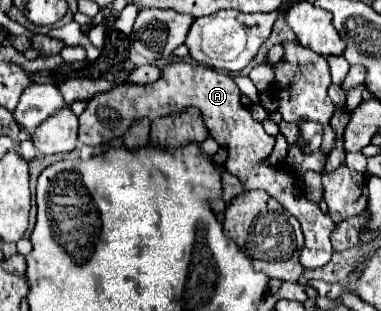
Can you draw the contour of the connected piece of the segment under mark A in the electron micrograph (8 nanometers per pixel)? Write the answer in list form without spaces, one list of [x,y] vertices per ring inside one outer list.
[[[184,61],[166,65],[162,69],[162,77],[156,83],[138,85],[138,83],[122,83],[114,85],[106,93],[98,93],[98,97],[92,97],[88,101],[86,111],[80,115],[80,129],[78,129],[78,141],[86,145],[102,145],[104,143],[104,129],[106,129],[106,143],[112,137],[122,137],[124,131],[132,125],[136,117],[162,117],[170,113],[180,113],[184,107],[194,105],[202,111],[204,125],[210,131],[210,137],[216,139],[220,145],[228,147],[228,159],[226,159],[226,171],[236,175],[246,189],[262,189],[276,197],[302,225],[306,245],[300,253],[300,263],[306,269],[318,269],[326,265],[332,257],[332,245],[330,245],[330,233],[334,229],[334,221],[320,211],[320,207],[312,201],[308,201],[300,187],[298,179],[270,163],[266,163],[268,155],[274,149],[274,137],[266,135],[262,125],[256,123],[246,107],[240,103],[240,89],[234,83],[234,79],[226,73],[218,73],[204,65],[190,65]]]

